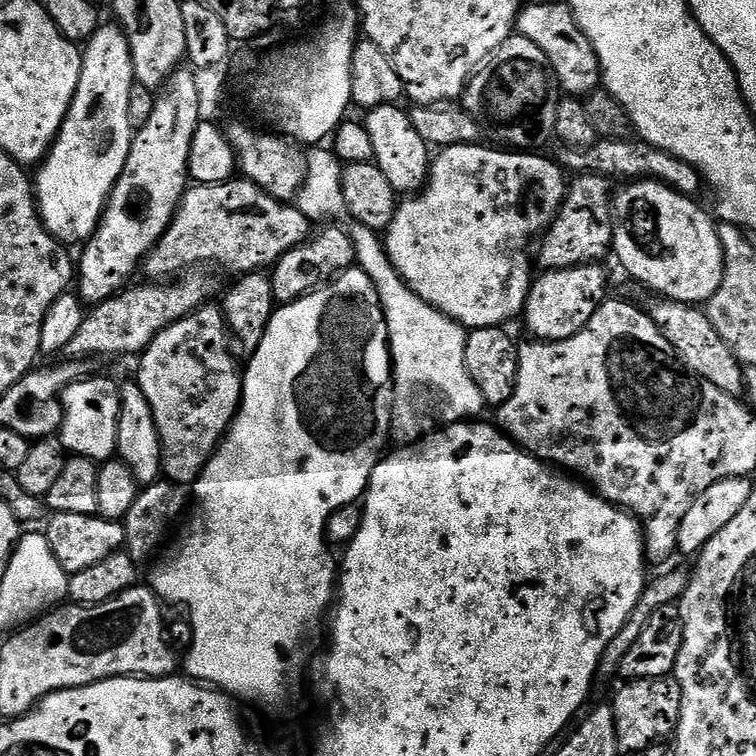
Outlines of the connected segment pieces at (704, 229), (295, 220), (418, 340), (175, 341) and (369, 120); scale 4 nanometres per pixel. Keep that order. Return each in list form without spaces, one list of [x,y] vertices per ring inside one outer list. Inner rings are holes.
[[[643,179],[635,182],[628,182],[623,185],[624,189],[615,193],[612,201],[612,252],[614,256],[620,259],[620,264],[637,280],[640,284],[645,284],[648,288],[653,288],[654,291],[660,292],[661,297],[677,300],[683,304],[695,304],[697,306],[707,305],[710,299],[718,290],[718,286],[722,286],[722,278],[724,277],[724,251],[720,242],[720,234],[718,231],[718,224],[711,215],[707,216],[702,209],[695,203],[697,202],[693,197],[684,196],[676,189],[668,187],[667,184],[661,184],[659,180]]]
[[[233,178],[227,180],[225,184],[196,184],[189,187],[184,193],[184,197],[180,199],[180,204],[176,208],[174,218],[170,222],[170,226],[166,230],[166,234],[162,234],[162,238],[156,245],[152,247],[152,251],[149,252],[148,257],[144,259],[142,265],[142,272],[145,272],[147,279],[152,282],[167,282],[173,278],[179,277],[181,274],[187,273],[189,270],[199,269],[201,266],[208,266],[204,264],[217,264],[220,268],[225,268],[226,271],[232,272],[231,274],[243,274],[246,272],[258,272],[261,270],[271,269],[277,264],[284,255],[290,250],[294,250],[305,240],[309,239],[310,221],[306,218],[306,214],[302,214],[291,203],[275,200],[266,190],[262,190],[254,182],[243,178]]]
[[[355,222],[349,225],[346,231],[356,252],[356,264],[370,278],[388,327],[394,373],[391,439],[397,440],[395,443],[400,446],[414,444],[437,427],[436,420],[441,420],[439,423],[444,426],[475,421],[486,405],[482,390],[474,386],[470,370],[466,370],[468,332],[464,325],[444,316],[437,308],[431,308],[410,290],[394,270],[384,250],[383,239],[377,233]],[[432,396],[441,396],[444,400],[432,400]]]
[[[209,302],[186,318],[166,326],[166,330],[156,335],[154,342],[150,342],[148,349],[139,357],[140,373],[134,376],[135,383],[139,384],[146,394],[146,400],[150,402],[150,408],[154,410],[162,446],[163,475],[174,484],[195,485],[196,479],[212,459],[213,452],[232,427],[244,396],[242,368],[236,365],[232,357],[234,348],[230,343],[228,324],[224,320],[223,311],[214,305]]]
[[[387,104],[371,109],[363,117],[366,134],[370,134],[370,143],[374,146],[372,159],[386,174],[386,182],[394,186],[398,194],[415,194],[424,187],[430,167],[430,145],[414,130],[412,119],[407,111],[403,112],[396,104]]]

